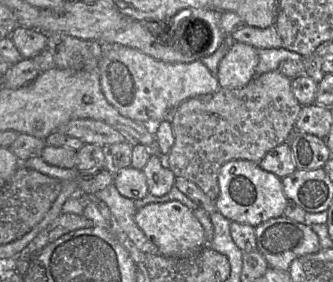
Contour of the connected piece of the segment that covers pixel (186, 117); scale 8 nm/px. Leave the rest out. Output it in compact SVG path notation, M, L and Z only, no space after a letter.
M278 70L255 76L247 85L241 88L220 88L213 94L190 98L184 101L168 118L173 128L174 145L164 158L166 166L173 172L175 177L182 177L195 183L210 199L215 201L219 196L218 172L220 167L231 160L249 160L259 163L270 150L287 140L289 134L294 130L301 109L302 106L291 90L291 79L281 74Z

